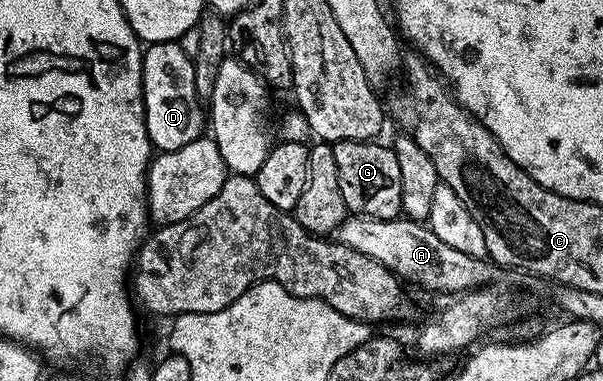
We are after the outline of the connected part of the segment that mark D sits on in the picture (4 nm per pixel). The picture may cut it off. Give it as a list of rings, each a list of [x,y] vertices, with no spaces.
[[[179,41],[154,42],[144,50],[142,60],[142,84],[144,85],[144,115],[146,116],[146,132],[150,136],[153,147],[157,151],[176,150],[199,138],[206,130],[206,114],[200,105],[202,99],[195,92],[193,55],[181,48]]]

